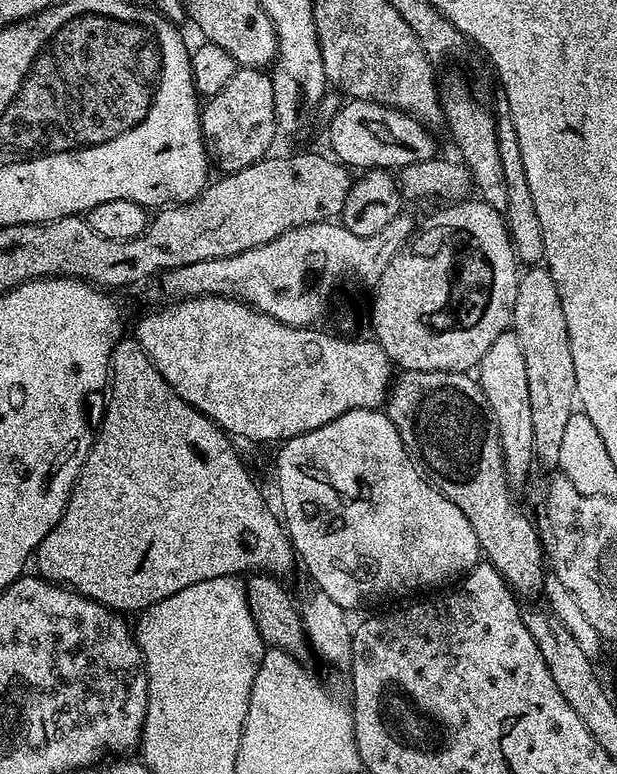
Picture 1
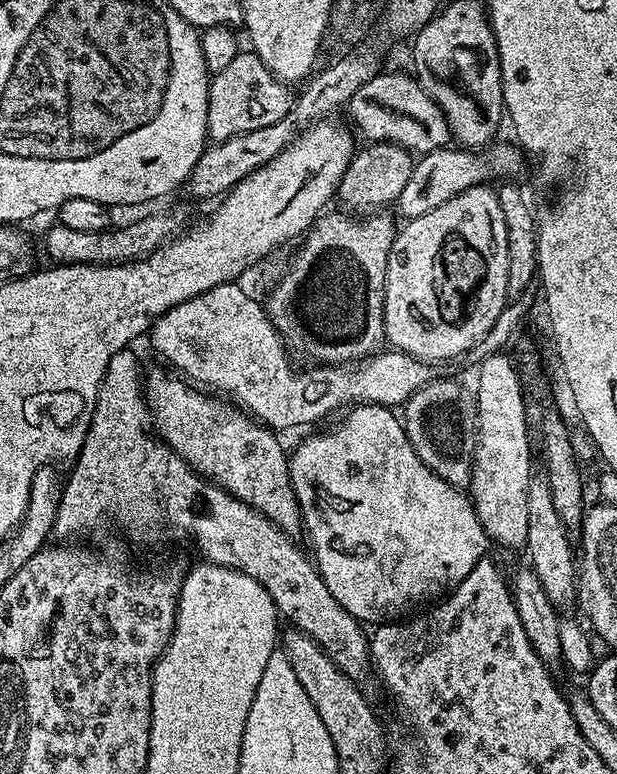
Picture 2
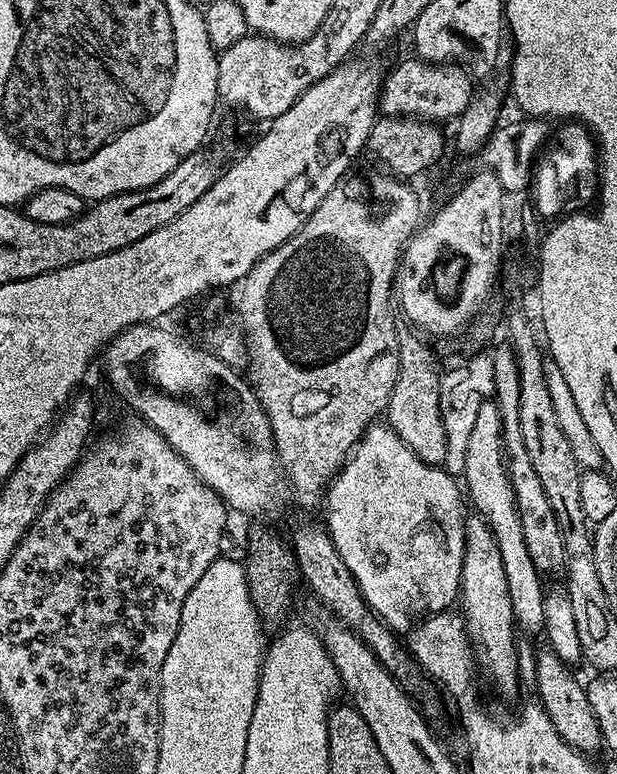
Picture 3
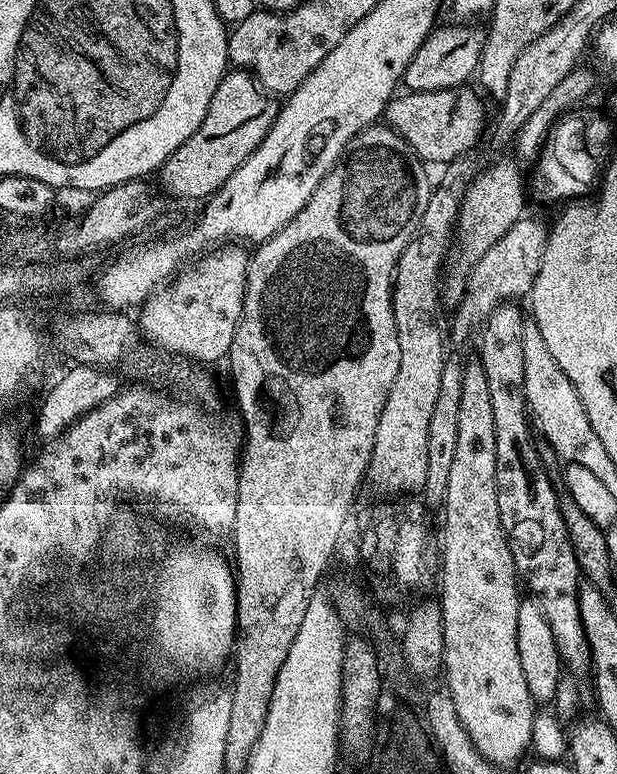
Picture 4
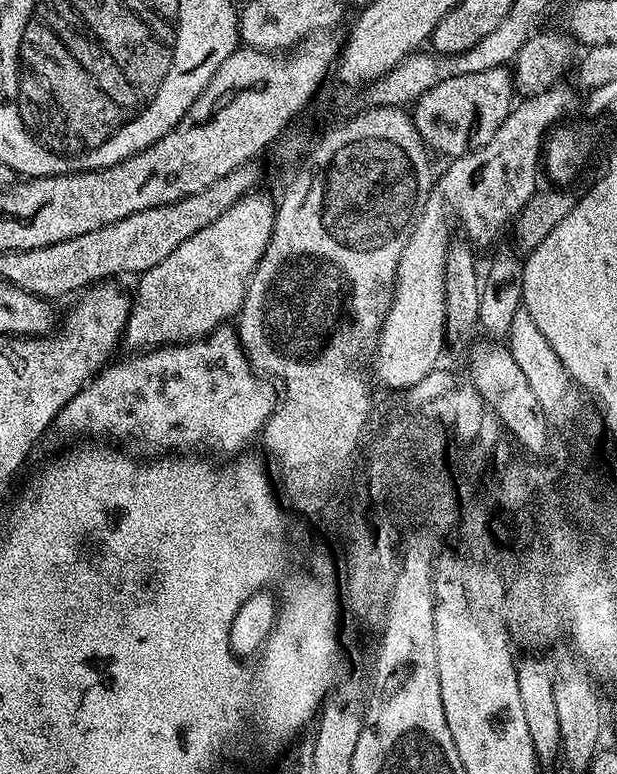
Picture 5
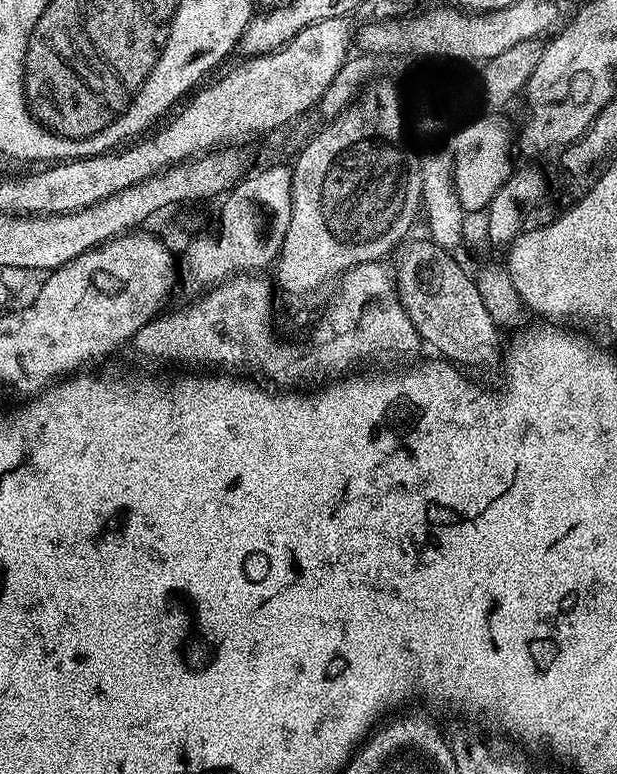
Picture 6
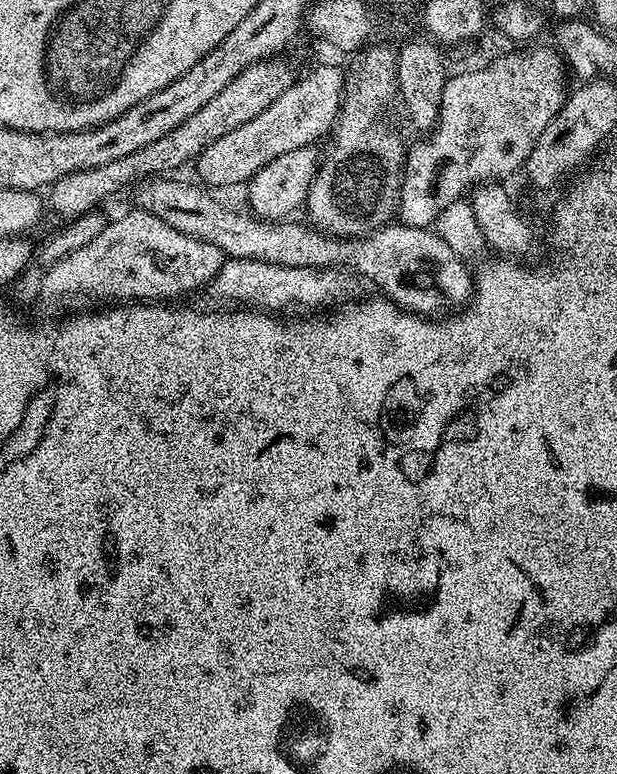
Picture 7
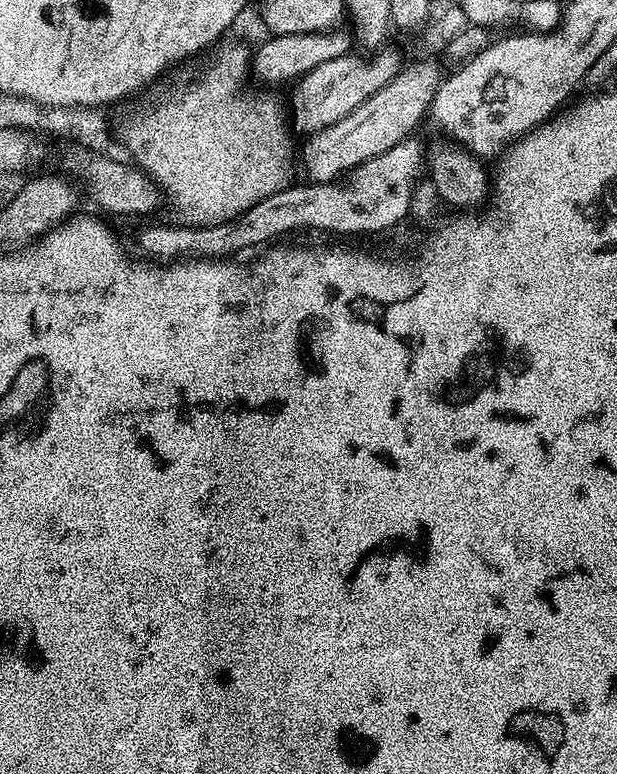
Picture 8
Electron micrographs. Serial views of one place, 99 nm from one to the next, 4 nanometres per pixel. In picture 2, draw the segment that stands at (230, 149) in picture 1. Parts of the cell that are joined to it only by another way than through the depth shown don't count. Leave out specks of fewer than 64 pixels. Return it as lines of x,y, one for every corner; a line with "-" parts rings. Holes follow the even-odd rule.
242,50
234,58
234,62
230,62
230,66
226,66
226,70
215,73
211,77
208,86
208,138
209,141
219,142
228,140
232,136
241,136
250,130
262,130
262,126
270,126
274,122
278,122
292,108
294,96
289,85
284,81
276,79
270,69
256,57
256,53
251,50

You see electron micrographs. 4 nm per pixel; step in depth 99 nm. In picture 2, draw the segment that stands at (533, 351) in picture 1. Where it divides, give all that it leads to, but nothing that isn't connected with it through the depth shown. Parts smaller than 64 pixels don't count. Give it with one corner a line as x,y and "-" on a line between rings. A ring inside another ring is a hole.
542,470
535,471
527,487
527,542
525,551
530,558
529,563
542,582
546,596
558,610
570,607
578,598
576,577
578,566
574,546
570,544
570,533
565,530
564,523
554,508
554,500
550,493
550,482

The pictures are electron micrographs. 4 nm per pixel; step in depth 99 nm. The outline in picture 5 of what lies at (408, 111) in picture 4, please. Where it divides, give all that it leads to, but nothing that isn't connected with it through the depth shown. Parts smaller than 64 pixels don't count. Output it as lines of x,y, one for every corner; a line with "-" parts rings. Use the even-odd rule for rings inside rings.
507,67
478,70
478,74
458,74
454,78
446,78
446,82
438,82
438,86
430,86
430,90
426,90
426,94
416,100
410,115
416,123
418,134
433,153
441,152
444,158
455,158
486,146
486,142
490,142
490,138
498,134
498,126
502,126
502,122
506,122
506,118
512,113
512,96
514,97
513,73

